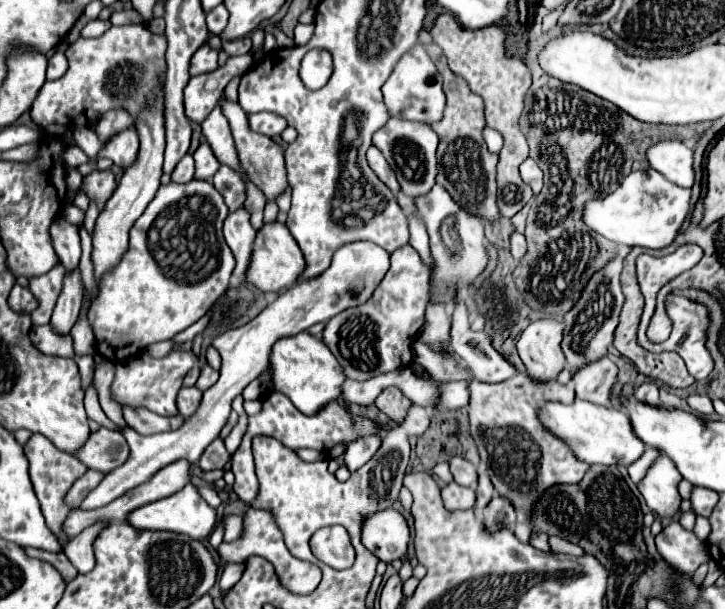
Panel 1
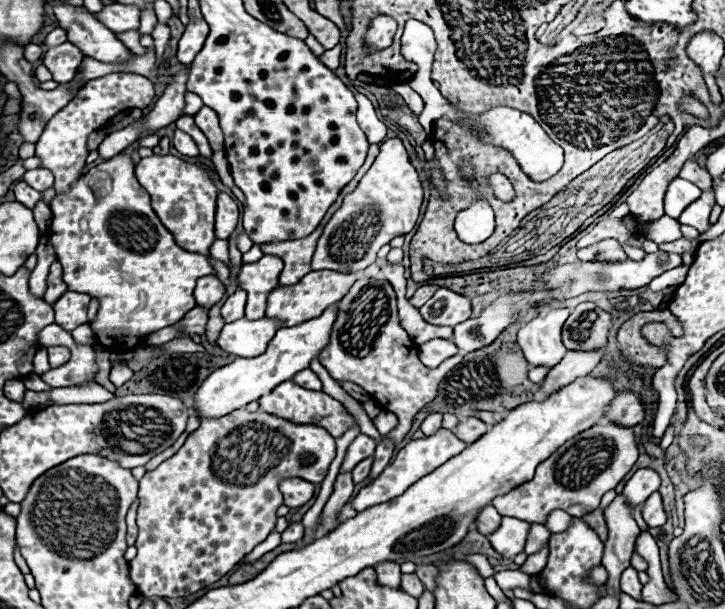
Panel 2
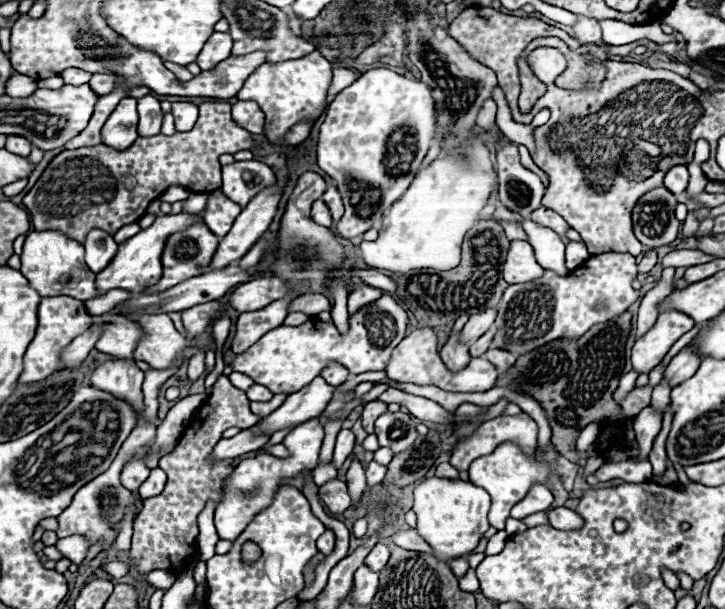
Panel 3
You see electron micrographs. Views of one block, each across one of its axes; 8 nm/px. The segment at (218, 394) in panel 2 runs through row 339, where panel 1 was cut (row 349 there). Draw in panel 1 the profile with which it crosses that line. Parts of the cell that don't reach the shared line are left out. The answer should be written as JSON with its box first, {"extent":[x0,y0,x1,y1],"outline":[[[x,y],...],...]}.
{"extent":[270,332,346,416],"outline":[[[300,332],[298,336],[278,340],[272,348],[270,368],[274,370],[272,374],[274,388],[286,394],[290,402],[306,416],[312,416],[330,402],[338,402],[342,398],[342,382],[346,380],[346,374],[342,374],[338,360],[318,336]]]}

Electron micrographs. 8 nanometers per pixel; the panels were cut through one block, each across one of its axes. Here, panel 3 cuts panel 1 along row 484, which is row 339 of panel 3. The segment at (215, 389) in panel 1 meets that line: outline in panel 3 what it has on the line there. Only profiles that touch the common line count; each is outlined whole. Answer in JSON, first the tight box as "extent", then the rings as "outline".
{"extent":[92,312,142,358],"outline":[[[110,312],[102,316],[92,316],[92,324],[102,326],[102,334],[96,342],[96,350],[116,358],[132,358],[132,352],[138,340],[142,338],[142,330],[138,328],[138,324]]]}

